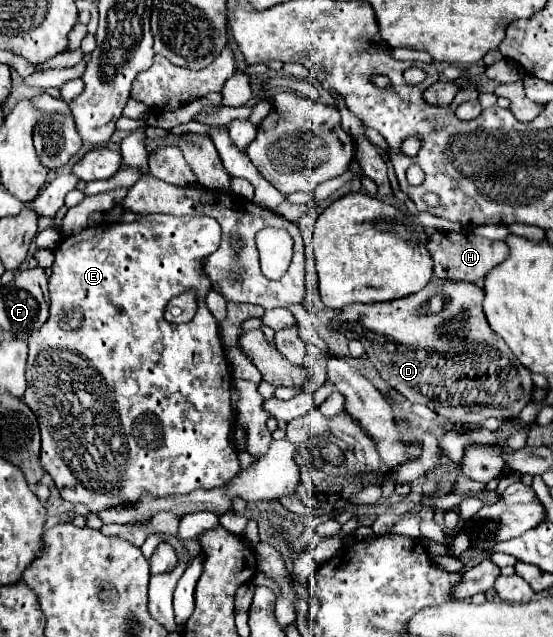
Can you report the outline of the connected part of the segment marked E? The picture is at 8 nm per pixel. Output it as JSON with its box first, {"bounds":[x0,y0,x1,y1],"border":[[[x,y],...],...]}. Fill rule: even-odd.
{"bounds":[24,214,240,512],"border":[[[146,214],[132,224],[100,224],[84,228],[82,232],[64,238],[56,248],[56,260],[52,264],[50,276],[50,318],[48,322],[36,330],[28,338],[28,368],[26,380],[28,390],[24,394],[24,402],[38,416],[40,432],[42,432],[42,466],[52,476],[56,488],[62,498],[72,504],[86,504],[90,510],[100,512],[104,508],[112,508],[124,502],[136,502],[144,490],[154,496],[166,494],[188,494],[196,488],[216,488],[234,478],[240,472],[238,450],[230,440],[234,412],[230,404],[230,387],[232,376],[224,358],[224,348],[220,342],[220,330],[216,318],[206,308],[206,294],[210,290],[210,280],[202,274],[202,262],[208,254],[212,254],[220,246],[220,226],[214,218],[208,216],[168,216],[168,214]],[[182,292],[196,292],[198,312],[186,324],[170,324],[164,320],[164,308]]]}

